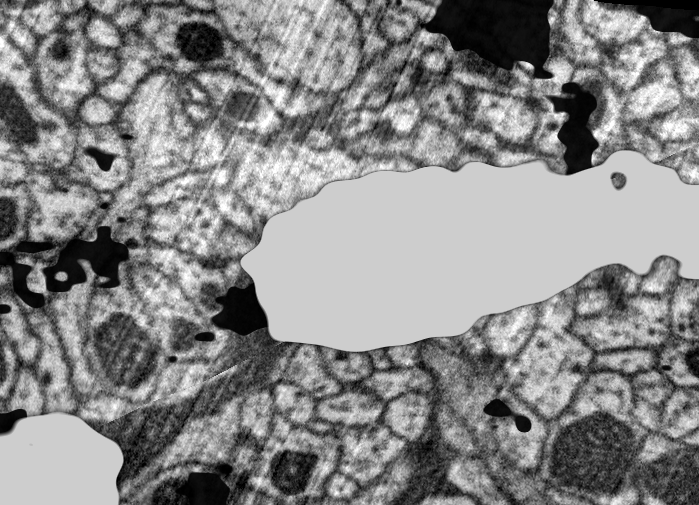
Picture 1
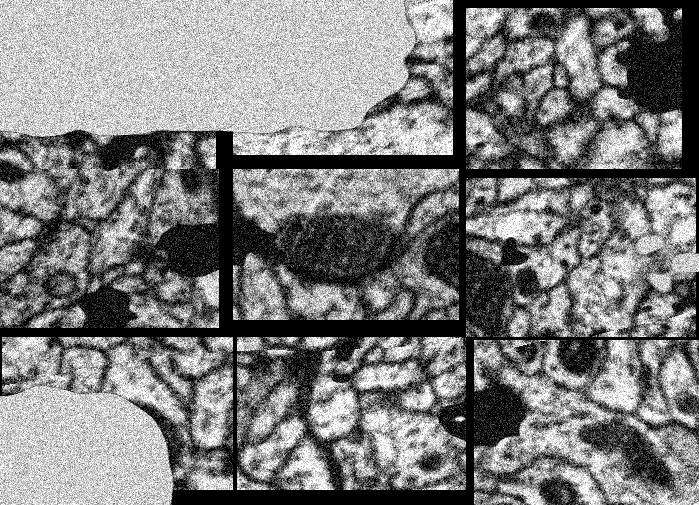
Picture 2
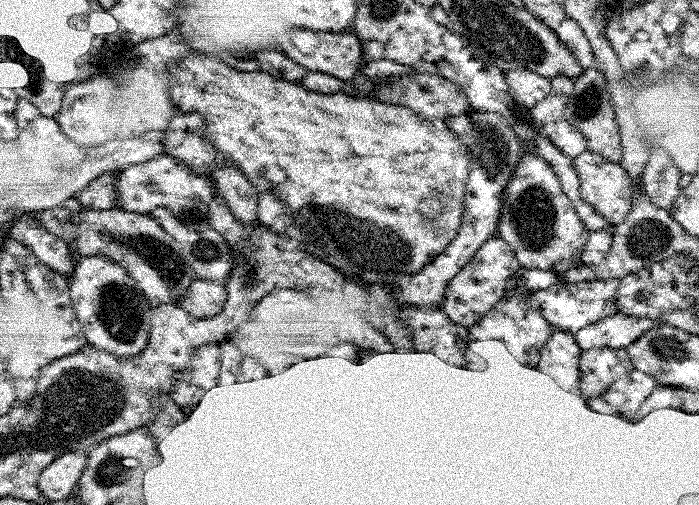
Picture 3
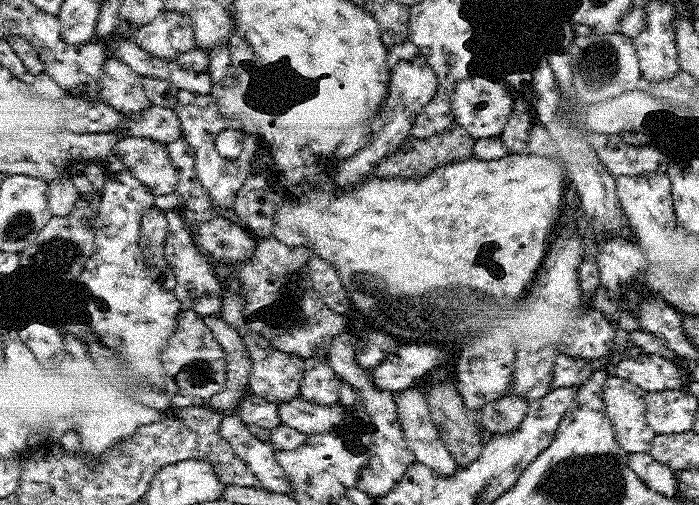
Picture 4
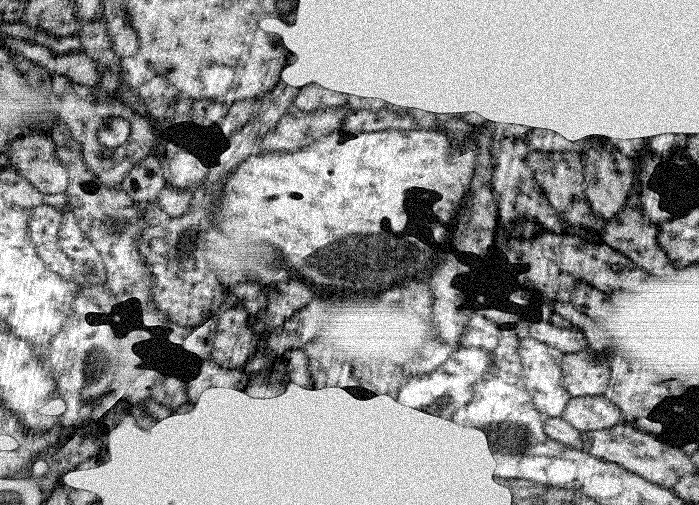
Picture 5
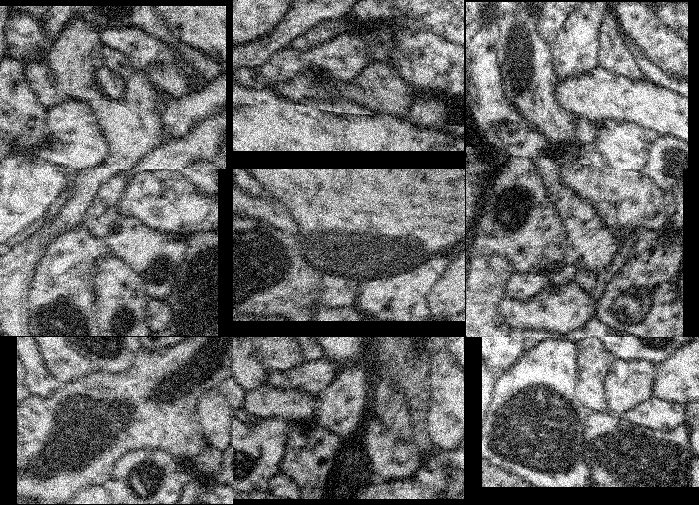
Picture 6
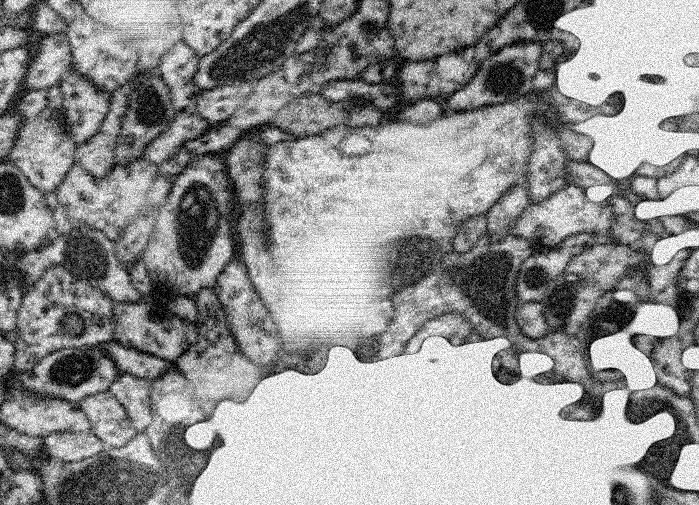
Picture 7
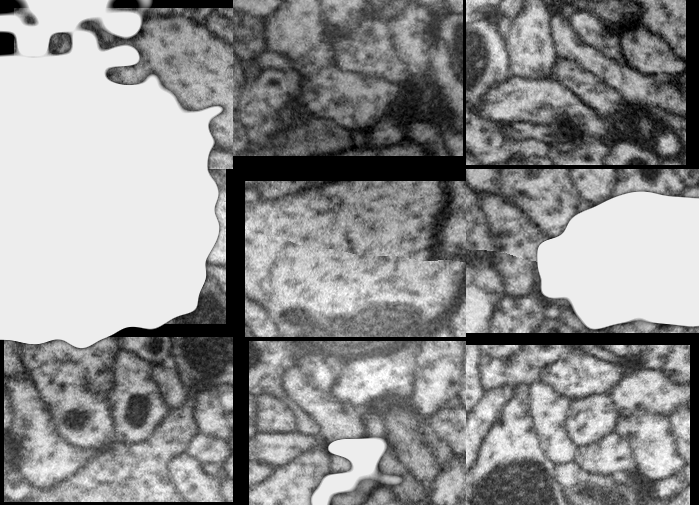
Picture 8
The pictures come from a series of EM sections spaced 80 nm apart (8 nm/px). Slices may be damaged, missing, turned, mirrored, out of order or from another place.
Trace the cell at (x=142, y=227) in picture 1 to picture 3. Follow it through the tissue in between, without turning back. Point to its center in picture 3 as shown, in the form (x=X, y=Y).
(x=101, y=195)

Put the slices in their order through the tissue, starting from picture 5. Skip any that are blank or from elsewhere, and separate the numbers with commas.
5, 4, 8, 2, 6, 1, 7, 3

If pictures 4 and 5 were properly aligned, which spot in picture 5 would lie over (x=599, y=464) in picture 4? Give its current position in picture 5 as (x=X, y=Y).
(x=519, y=424)

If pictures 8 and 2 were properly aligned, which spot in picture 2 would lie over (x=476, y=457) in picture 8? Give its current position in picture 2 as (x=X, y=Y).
(x=177, y=406)

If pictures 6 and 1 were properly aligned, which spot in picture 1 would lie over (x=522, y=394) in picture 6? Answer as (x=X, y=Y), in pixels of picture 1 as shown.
(x=575, y=426)

